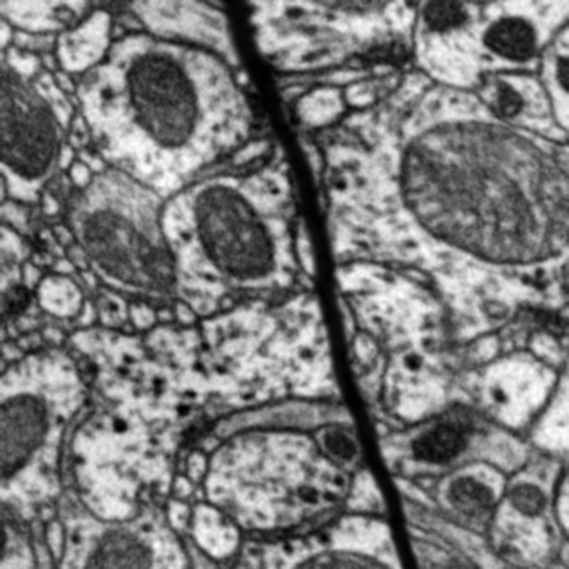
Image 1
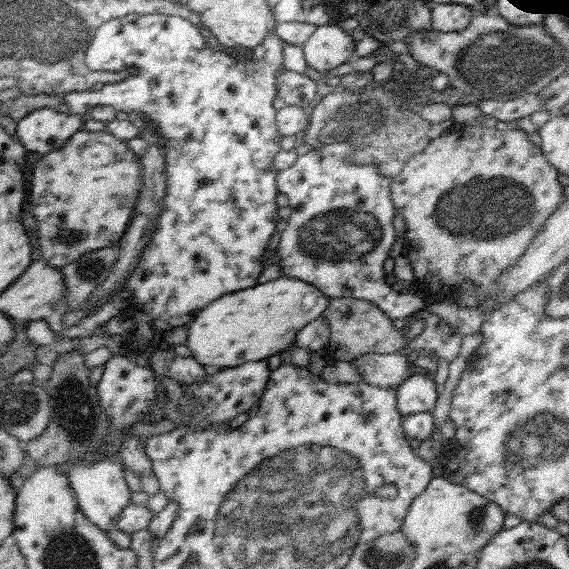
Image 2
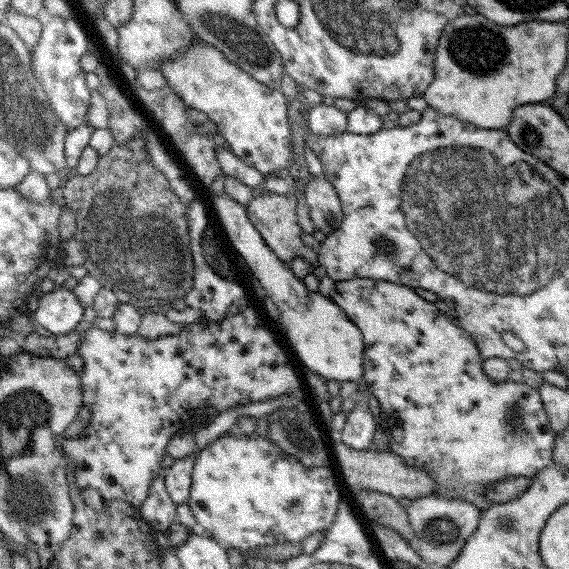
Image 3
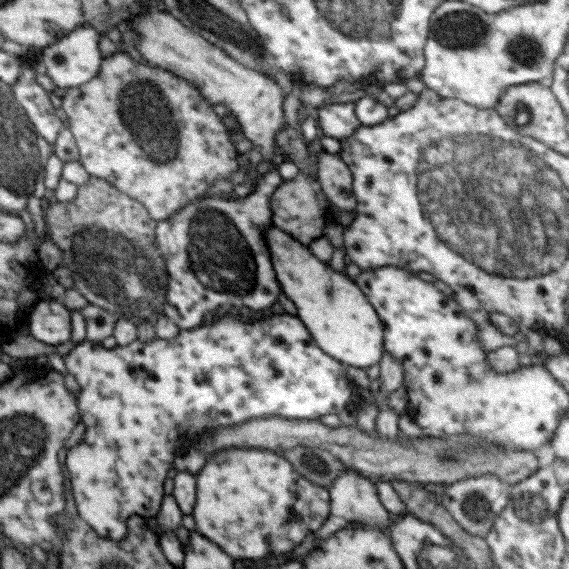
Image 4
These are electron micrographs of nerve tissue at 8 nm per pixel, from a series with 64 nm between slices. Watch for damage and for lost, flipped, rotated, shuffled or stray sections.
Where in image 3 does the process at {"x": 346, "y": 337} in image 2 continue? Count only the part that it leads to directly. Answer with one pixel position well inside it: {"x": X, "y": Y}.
{"x": 275, "y": 216}

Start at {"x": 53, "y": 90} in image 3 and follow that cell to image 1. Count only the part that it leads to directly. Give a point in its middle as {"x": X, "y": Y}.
{"x": 45, "y": 85}

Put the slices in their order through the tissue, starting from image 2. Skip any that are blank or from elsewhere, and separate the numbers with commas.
2, 1, 4, 3

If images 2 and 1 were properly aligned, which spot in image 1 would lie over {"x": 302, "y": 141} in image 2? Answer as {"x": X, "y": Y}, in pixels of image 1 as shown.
{"x": 158, "y": 298}

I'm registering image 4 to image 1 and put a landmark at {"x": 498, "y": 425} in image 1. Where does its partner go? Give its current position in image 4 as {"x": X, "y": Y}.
{"x": 510, "y": 437}

